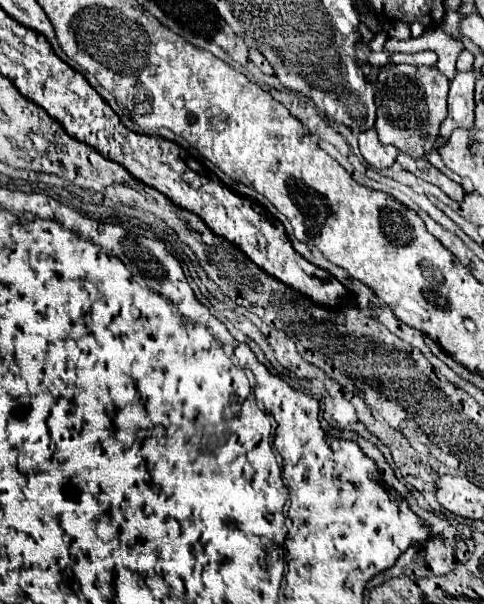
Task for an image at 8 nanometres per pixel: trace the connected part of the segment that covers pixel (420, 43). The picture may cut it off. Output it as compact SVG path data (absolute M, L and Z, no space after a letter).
M442 27L434 31L424 31L418 39L408 39L408 41L388 39L386 51L370 53L368 63L376 67L384 67L390 61L392 53L416 53L416 51L426 51L426 49L432 49L434 53L438 53L436 67L442 75L446 75L452 81L456 75L456 61L458 61L458 55L464 51L464 45L460 39L450 37Z

